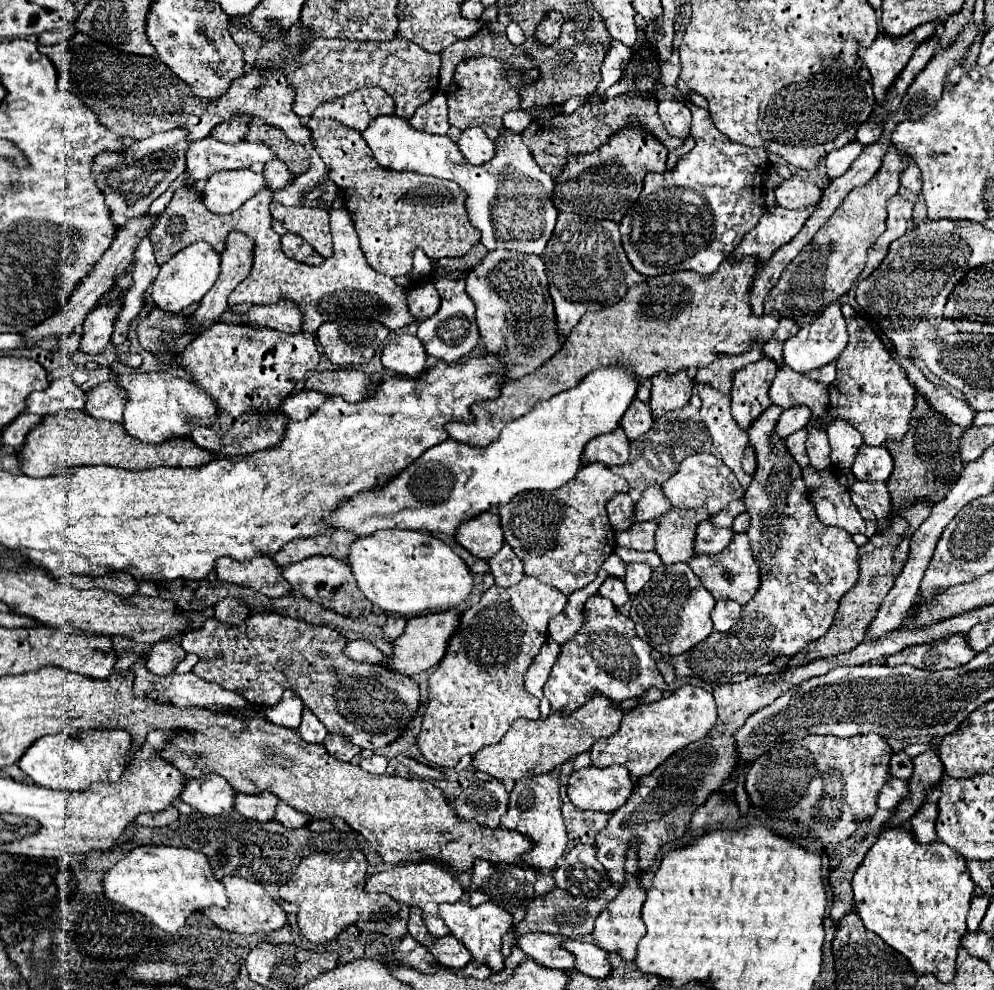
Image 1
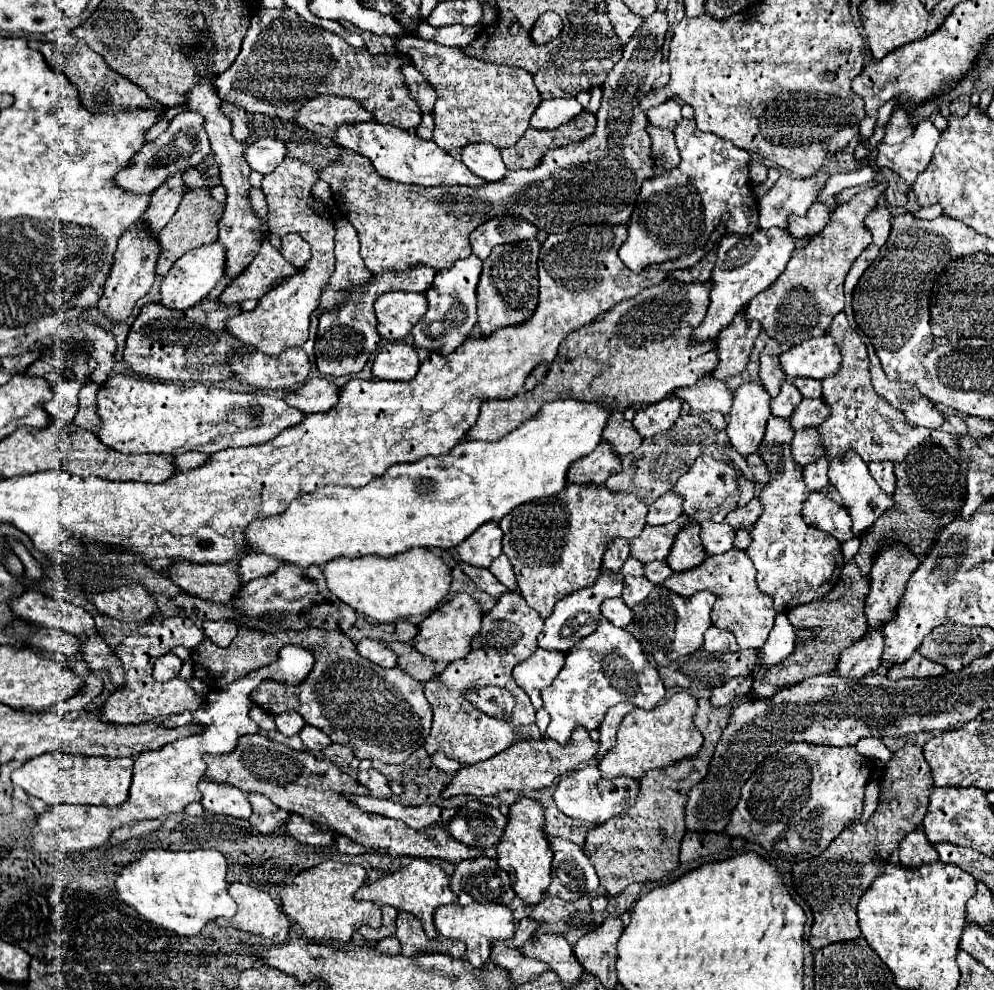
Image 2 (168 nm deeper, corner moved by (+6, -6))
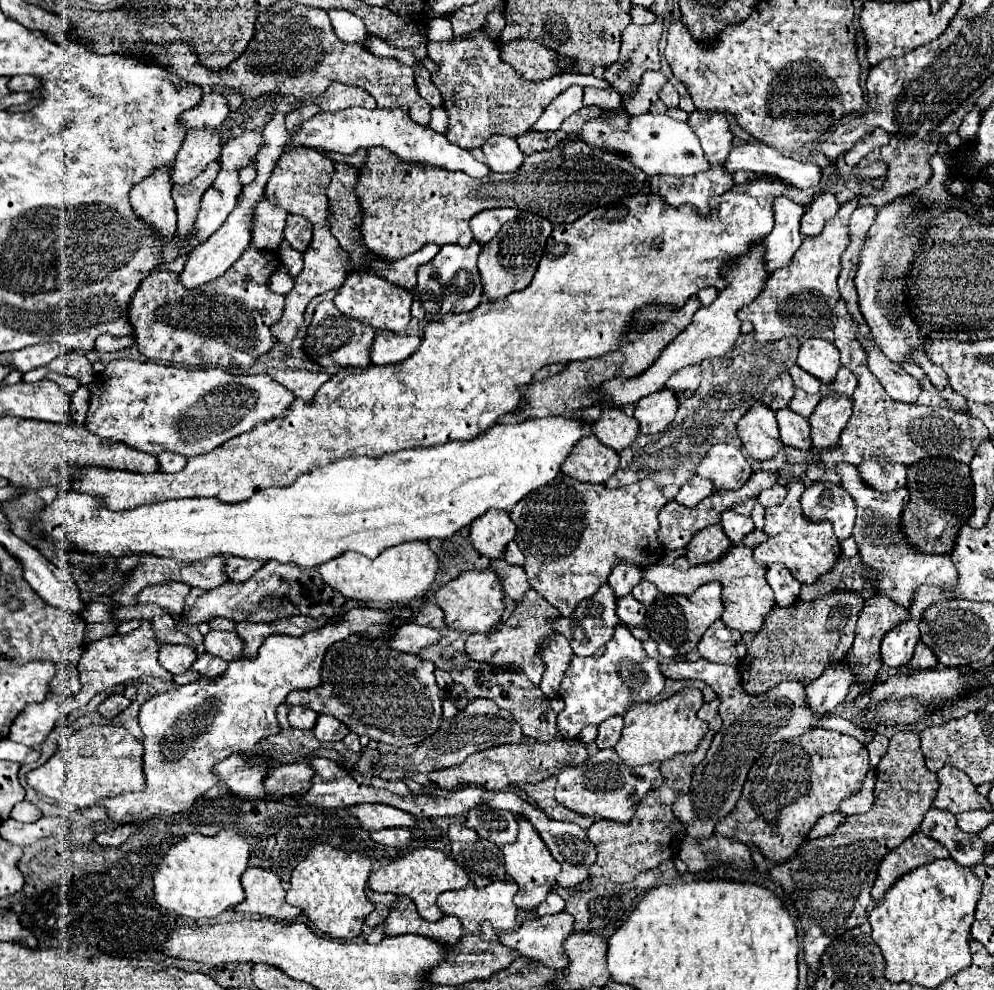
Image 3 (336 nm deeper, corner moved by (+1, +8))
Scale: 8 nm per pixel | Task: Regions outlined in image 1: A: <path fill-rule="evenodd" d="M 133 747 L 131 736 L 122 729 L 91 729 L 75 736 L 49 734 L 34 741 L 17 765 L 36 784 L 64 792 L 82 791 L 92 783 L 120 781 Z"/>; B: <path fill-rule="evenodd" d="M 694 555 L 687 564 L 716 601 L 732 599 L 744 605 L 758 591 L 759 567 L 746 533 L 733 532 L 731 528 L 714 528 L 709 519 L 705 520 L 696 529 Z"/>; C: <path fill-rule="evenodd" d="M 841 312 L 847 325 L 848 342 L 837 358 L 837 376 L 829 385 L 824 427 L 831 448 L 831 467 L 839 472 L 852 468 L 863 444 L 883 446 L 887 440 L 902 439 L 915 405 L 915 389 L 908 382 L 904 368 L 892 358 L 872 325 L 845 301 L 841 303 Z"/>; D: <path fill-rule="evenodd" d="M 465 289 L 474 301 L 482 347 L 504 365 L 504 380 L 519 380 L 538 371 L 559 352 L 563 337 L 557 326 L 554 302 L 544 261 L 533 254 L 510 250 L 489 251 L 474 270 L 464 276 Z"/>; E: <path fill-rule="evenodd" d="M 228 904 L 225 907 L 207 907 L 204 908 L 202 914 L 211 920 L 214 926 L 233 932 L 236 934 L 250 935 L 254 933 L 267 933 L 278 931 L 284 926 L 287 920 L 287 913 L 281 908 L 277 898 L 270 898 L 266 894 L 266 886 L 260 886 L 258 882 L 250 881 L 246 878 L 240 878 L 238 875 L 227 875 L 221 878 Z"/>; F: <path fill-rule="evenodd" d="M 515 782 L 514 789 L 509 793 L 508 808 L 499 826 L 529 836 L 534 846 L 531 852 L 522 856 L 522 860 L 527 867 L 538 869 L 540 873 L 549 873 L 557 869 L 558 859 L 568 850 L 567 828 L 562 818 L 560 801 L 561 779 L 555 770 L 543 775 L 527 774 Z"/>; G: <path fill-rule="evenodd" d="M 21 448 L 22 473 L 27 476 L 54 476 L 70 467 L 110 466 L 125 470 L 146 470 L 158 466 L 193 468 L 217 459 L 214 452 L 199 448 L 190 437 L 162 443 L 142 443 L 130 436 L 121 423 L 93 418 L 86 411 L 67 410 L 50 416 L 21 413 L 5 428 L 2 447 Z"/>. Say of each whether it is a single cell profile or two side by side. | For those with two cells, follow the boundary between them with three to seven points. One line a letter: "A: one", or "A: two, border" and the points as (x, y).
A: one
B: two, border (733, 532), (727, 545), (717, 553), (695, 555)
C: two, border (826, 415), (828, 414), (834, 418), (843, 418), (861, 435), (863, 443)
D: one
E: one
F: one
G: two, border (44, 417), (25, 437), (21, 447)

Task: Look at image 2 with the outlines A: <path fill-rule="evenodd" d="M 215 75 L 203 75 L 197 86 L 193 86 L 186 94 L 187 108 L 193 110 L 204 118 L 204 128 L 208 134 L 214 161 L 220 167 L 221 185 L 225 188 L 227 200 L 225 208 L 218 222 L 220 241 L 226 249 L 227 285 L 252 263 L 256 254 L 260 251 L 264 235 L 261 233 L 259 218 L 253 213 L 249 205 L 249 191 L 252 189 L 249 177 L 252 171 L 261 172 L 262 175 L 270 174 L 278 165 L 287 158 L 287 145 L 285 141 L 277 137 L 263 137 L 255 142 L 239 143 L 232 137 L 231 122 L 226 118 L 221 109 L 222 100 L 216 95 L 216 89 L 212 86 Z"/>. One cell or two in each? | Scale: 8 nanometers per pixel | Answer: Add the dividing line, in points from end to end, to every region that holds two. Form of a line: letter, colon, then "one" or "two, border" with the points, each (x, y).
A: two, border (246, 144), (243, 156), (253, 170)

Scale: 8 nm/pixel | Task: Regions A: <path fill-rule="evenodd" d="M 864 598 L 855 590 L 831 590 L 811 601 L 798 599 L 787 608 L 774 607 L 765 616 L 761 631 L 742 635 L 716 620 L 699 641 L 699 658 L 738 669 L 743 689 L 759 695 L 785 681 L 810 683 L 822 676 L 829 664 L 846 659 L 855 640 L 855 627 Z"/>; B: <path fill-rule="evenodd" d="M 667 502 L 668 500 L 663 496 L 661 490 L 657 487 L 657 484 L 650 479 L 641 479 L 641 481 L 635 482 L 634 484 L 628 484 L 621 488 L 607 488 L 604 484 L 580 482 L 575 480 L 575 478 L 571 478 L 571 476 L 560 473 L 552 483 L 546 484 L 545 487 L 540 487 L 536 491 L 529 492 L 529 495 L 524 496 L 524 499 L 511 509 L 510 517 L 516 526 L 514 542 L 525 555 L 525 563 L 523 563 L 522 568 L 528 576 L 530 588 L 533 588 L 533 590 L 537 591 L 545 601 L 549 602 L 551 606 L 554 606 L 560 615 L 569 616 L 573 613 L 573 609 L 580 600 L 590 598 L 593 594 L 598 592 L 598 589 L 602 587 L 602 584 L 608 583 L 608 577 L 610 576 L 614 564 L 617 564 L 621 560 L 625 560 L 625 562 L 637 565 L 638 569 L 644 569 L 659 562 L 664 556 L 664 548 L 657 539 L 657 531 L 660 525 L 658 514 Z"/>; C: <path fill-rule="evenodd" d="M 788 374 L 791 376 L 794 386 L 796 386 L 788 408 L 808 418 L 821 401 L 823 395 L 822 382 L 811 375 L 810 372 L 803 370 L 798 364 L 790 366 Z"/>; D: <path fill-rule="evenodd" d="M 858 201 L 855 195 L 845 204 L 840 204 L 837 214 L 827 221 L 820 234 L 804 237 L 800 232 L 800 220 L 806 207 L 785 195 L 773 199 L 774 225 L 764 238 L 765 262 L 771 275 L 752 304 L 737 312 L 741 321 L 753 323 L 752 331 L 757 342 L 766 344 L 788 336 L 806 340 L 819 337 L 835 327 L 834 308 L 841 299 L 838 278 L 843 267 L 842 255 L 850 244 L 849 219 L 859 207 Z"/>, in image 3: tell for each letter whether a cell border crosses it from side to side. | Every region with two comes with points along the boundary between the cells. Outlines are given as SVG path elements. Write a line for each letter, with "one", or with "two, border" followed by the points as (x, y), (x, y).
A: two, border (742, 635), (745, 655), (735, 666)
B: one
C: two, border (796, 388), (800, 387), (810, 394), (821, 392)
D: two, border (804, 237), (790, 261), (771, 274)

